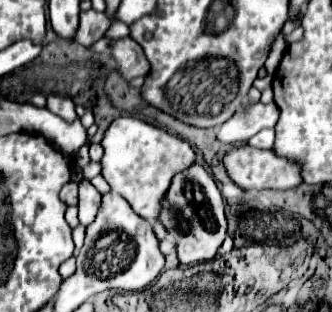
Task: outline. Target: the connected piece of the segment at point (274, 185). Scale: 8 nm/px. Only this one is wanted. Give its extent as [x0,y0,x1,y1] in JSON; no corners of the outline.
[224,147,302,189]

